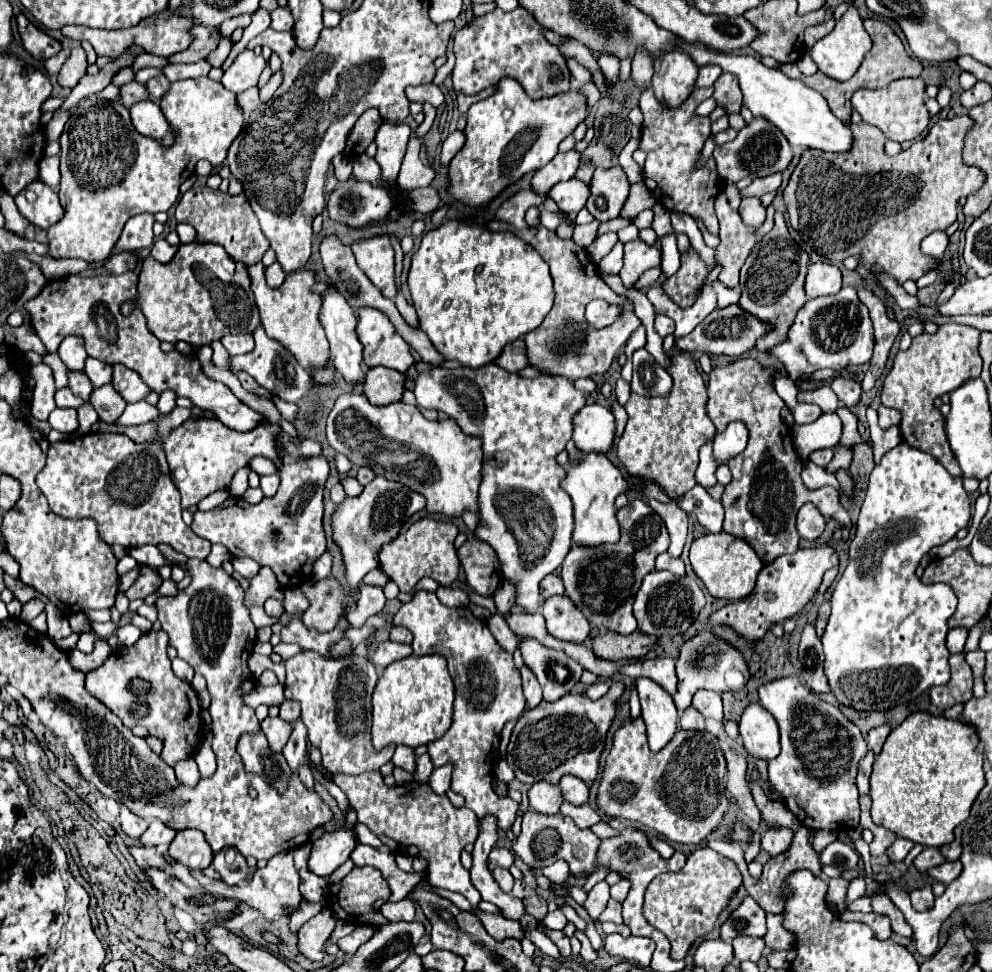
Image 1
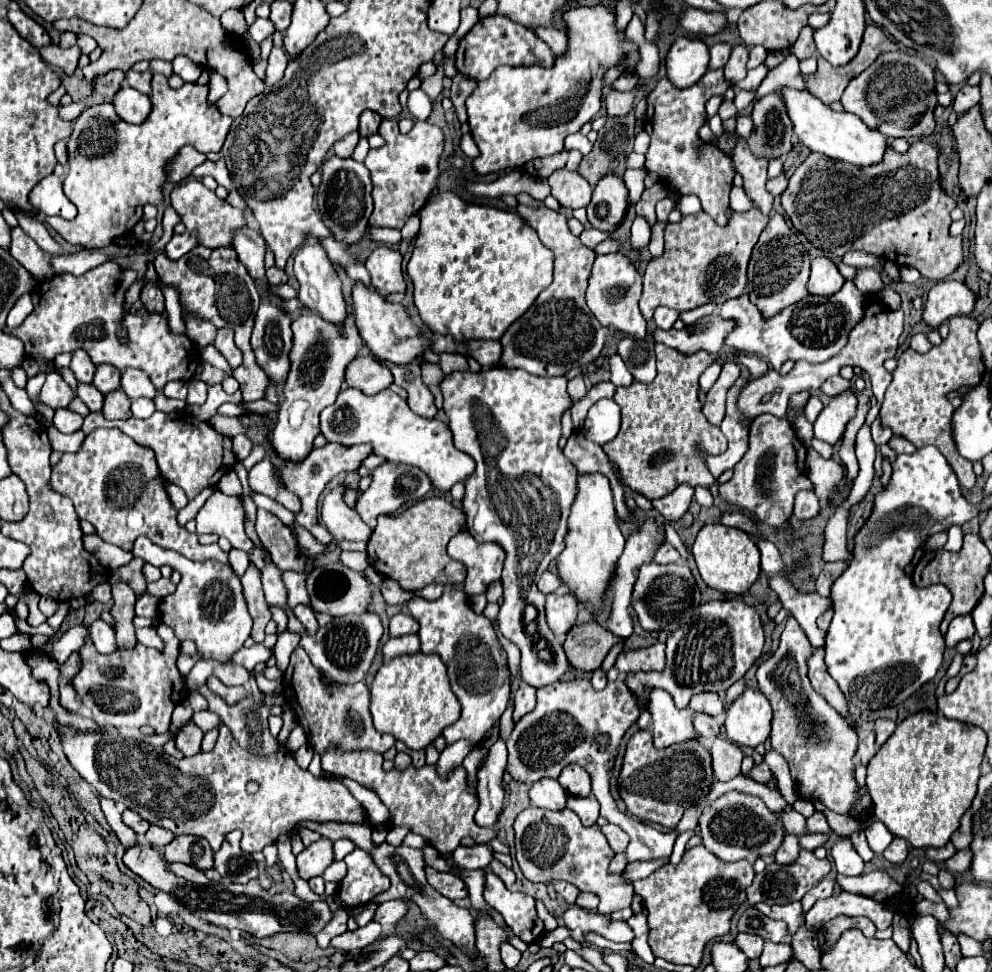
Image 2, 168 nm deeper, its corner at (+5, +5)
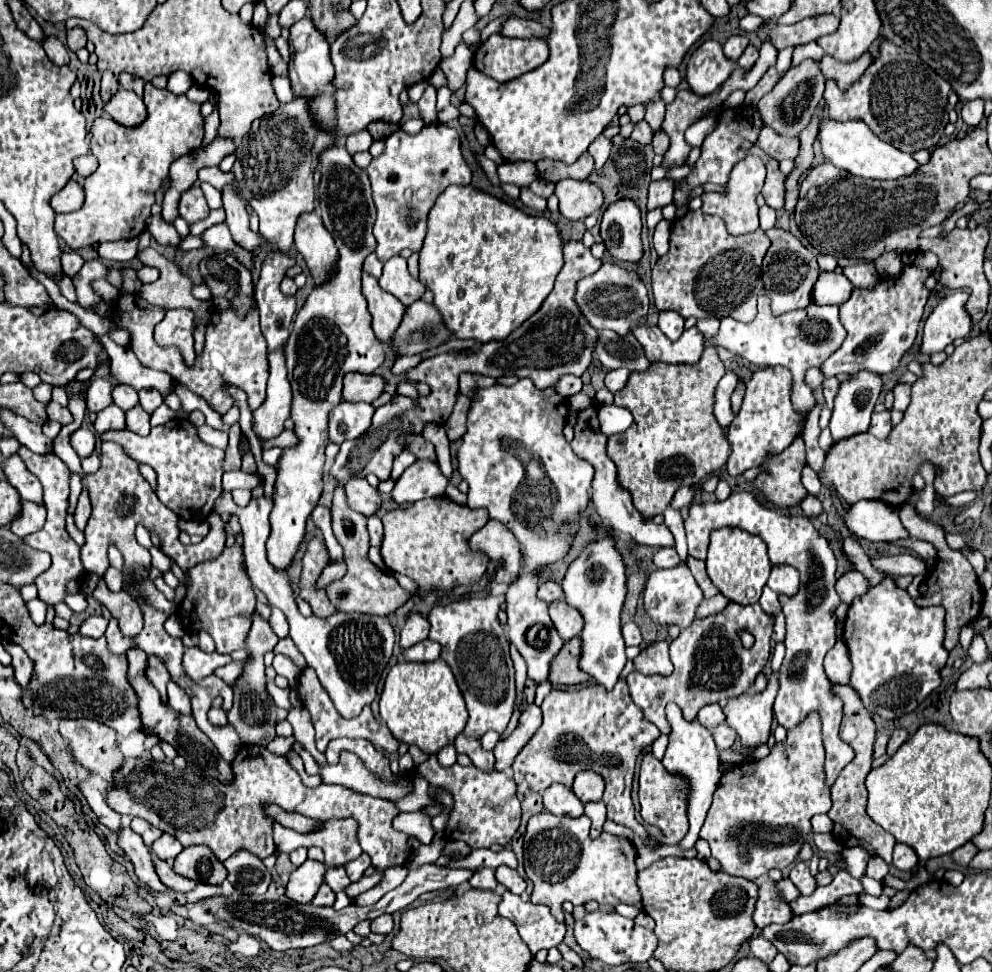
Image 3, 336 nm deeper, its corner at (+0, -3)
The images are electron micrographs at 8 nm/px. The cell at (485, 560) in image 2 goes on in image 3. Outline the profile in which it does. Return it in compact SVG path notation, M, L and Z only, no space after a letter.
M490 520L470 538L470 550L482 552L494 564L494 582L512 584L520 572L520 544L508 532L508 528L496 520Z

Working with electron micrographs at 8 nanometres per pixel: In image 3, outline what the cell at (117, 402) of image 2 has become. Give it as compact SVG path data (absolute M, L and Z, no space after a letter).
M134 406L124 414L126 414L126 430L136 432L140 436L146 436L150 432L150 414L144 412L140 406Z

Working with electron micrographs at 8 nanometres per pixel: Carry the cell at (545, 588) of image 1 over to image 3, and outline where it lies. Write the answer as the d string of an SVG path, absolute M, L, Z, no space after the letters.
M554 580L542 582L540 588L538 588L538 598L544 600L544 602L548 602L548 604L554 602L554 600L558 600L560 596L562 596L562 588L560 588L560 584L554 582Z

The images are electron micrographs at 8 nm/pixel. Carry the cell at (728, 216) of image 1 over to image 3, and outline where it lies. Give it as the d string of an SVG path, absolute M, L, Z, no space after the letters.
M688 212L672 222L670 252L658 258L652 270L654 304L662 310L674 310L684 318L734 318L752 322L756 316L756 298L762 292L760 266L770 240L762 228L744 236L730 236L718 216Z

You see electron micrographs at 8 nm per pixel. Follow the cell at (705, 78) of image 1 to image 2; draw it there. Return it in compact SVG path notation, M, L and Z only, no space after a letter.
M725 42L715 44L709 52L711 52L711 62L709 62L709 68L711 68L711 70L713 70L713 68L723 68L723 66L727 64L727 60L729 60L729 54L731 54L731 44L725 44Z

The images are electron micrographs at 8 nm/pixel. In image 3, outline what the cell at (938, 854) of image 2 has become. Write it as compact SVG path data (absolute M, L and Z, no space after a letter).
M968 842L968 844L964 844L964 846L960 846L956 852L952 852L950 856L952 856L952 860L956 862L956 864L960 864L960 866L966 866L974 856L976 856L976 846L972 846L972 842Z

